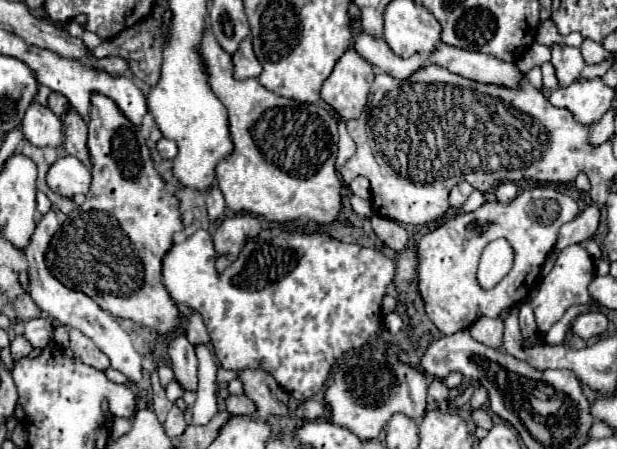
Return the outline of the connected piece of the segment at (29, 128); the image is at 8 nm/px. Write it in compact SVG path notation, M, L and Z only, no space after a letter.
M34 101L24 117L22 133L36 147L60 147L64 143L62 119Z

